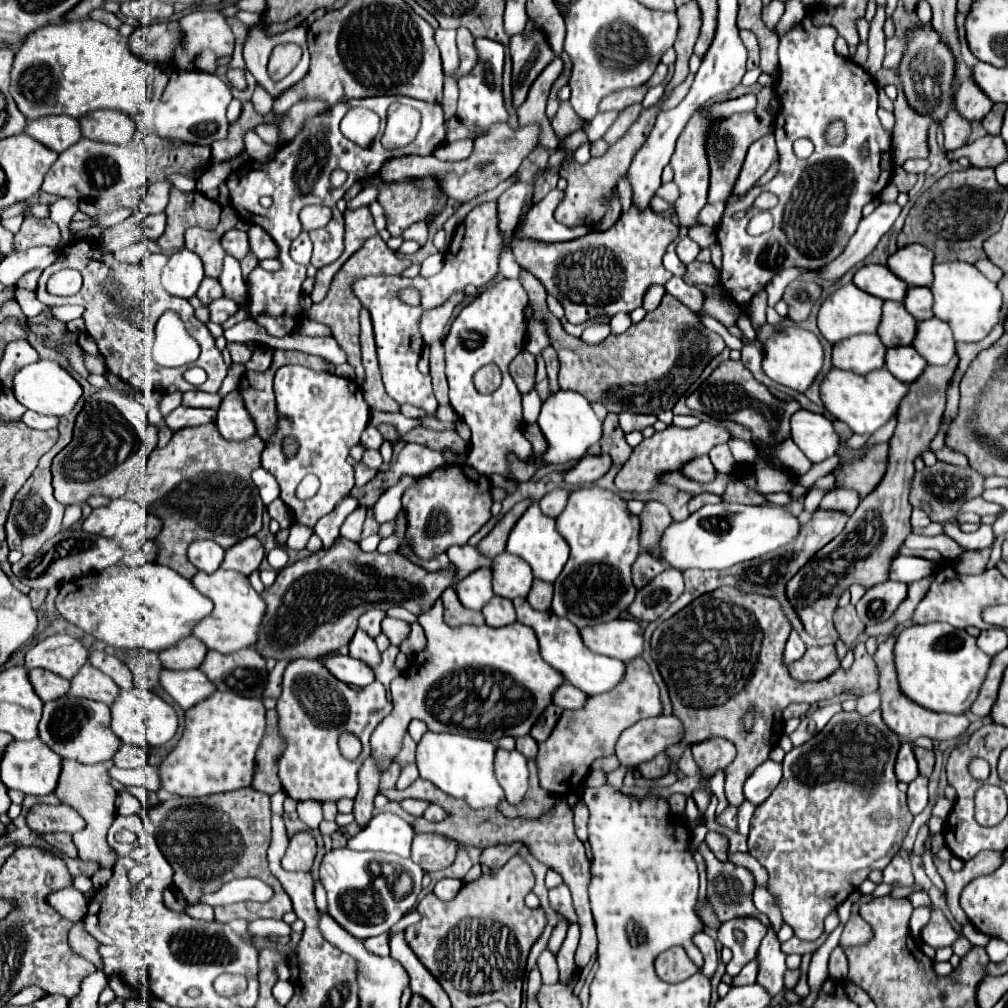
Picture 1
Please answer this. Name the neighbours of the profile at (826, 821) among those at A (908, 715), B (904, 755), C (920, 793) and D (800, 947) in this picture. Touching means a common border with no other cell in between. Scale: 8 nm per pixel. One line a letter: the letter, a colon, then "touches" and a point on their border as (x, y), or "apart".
A: touches (888, 727)
B: touches (894, 764)
C: touches (907, 805)
D: touches (808, 940)

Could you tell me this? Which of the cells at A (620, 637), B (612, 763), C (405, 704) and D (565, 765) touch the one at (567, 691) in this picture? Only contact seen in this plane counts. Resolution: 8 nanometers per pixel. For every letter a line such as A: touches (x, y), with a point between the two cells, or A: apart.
A: apart
B: apart
C: touches (554, 690)
D: touches (577, 708)

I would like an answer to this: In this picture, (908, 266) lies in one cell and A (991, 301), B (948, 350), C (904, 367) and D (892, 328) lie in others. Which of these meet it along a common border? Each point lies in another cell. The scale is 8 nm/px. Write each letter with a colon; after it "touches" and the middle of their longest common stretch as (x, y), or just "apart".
A: touches (932, 274)
B: apart
C: apart
D: apart

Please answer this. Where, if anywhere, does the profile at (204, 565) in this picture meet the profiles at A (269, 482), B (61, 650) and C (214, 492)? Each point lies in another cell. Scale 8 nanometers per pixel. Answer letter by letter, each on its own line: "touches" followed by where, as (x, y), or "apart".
A: apart
B: apart
C: touches (200, 538)

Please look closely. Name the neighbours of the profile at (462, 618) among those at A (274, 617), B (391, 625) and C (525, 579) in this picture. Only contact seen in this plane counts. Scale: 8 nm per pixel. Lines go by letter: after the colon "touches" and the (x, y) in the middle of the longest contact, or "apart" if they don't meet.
A: touches (446, 588)
B: apart
C: apart

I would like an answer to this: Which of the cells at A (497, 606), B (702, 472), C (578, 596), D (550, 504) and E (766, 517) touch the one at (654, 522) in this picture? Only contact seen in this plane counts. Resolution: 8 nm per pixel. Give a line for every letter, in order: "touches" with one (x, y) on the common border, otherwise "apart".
A: apart
B: apart
C: touches (639, 532)
D: apart
E: touches (661, 535)

